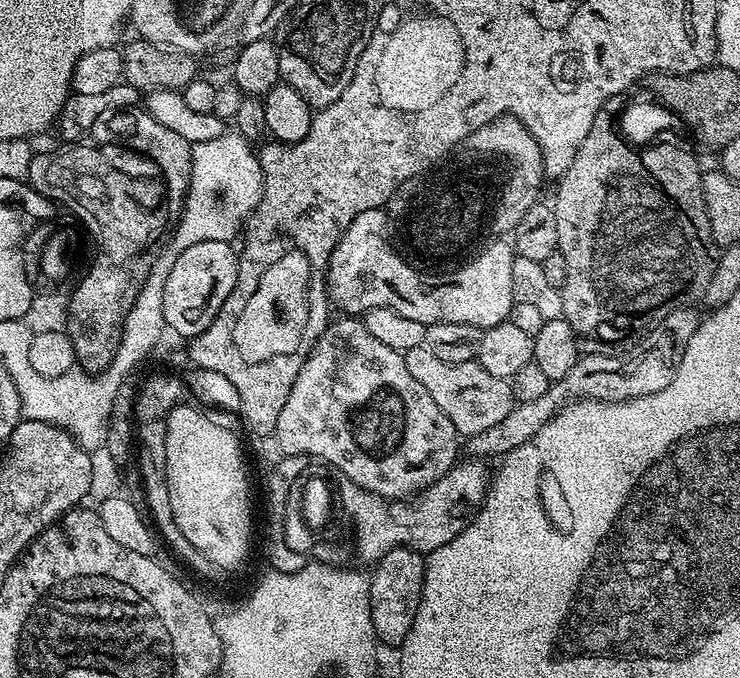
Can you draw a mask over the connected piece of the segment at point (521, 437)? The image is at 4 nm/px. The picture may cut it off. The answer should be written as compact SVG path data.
M685 306L675 308L669 316L659 321L655 329L656 341L652 348L640 348L633 356L603 356L596 352L593 356L581 355L576 361L574 370L566 374L564 380L557 380L538 398L538 402L519 402L498 422L498 426L490 426L490 430L482 430L476 436L467 437L466 443L473 457L503 458L513 452L522 442L528 442L538 434L542 426L552 419L565 404L577 398L595 398L597 400L633 400L635 396L658 394L658 390L666 390L670 382L674 382L674 374L682 362L682 354L700 324L701 313L695 312L695 307Z

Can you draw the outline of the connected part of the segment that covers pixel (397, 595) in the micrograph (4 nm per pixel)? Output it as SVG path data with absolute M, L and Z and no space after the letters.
M395 548L379 560L370 572L370 614L374 622L377 641L389 644L392 650L404 643L410 626L420 609L424 585L425 557L413 548Z

